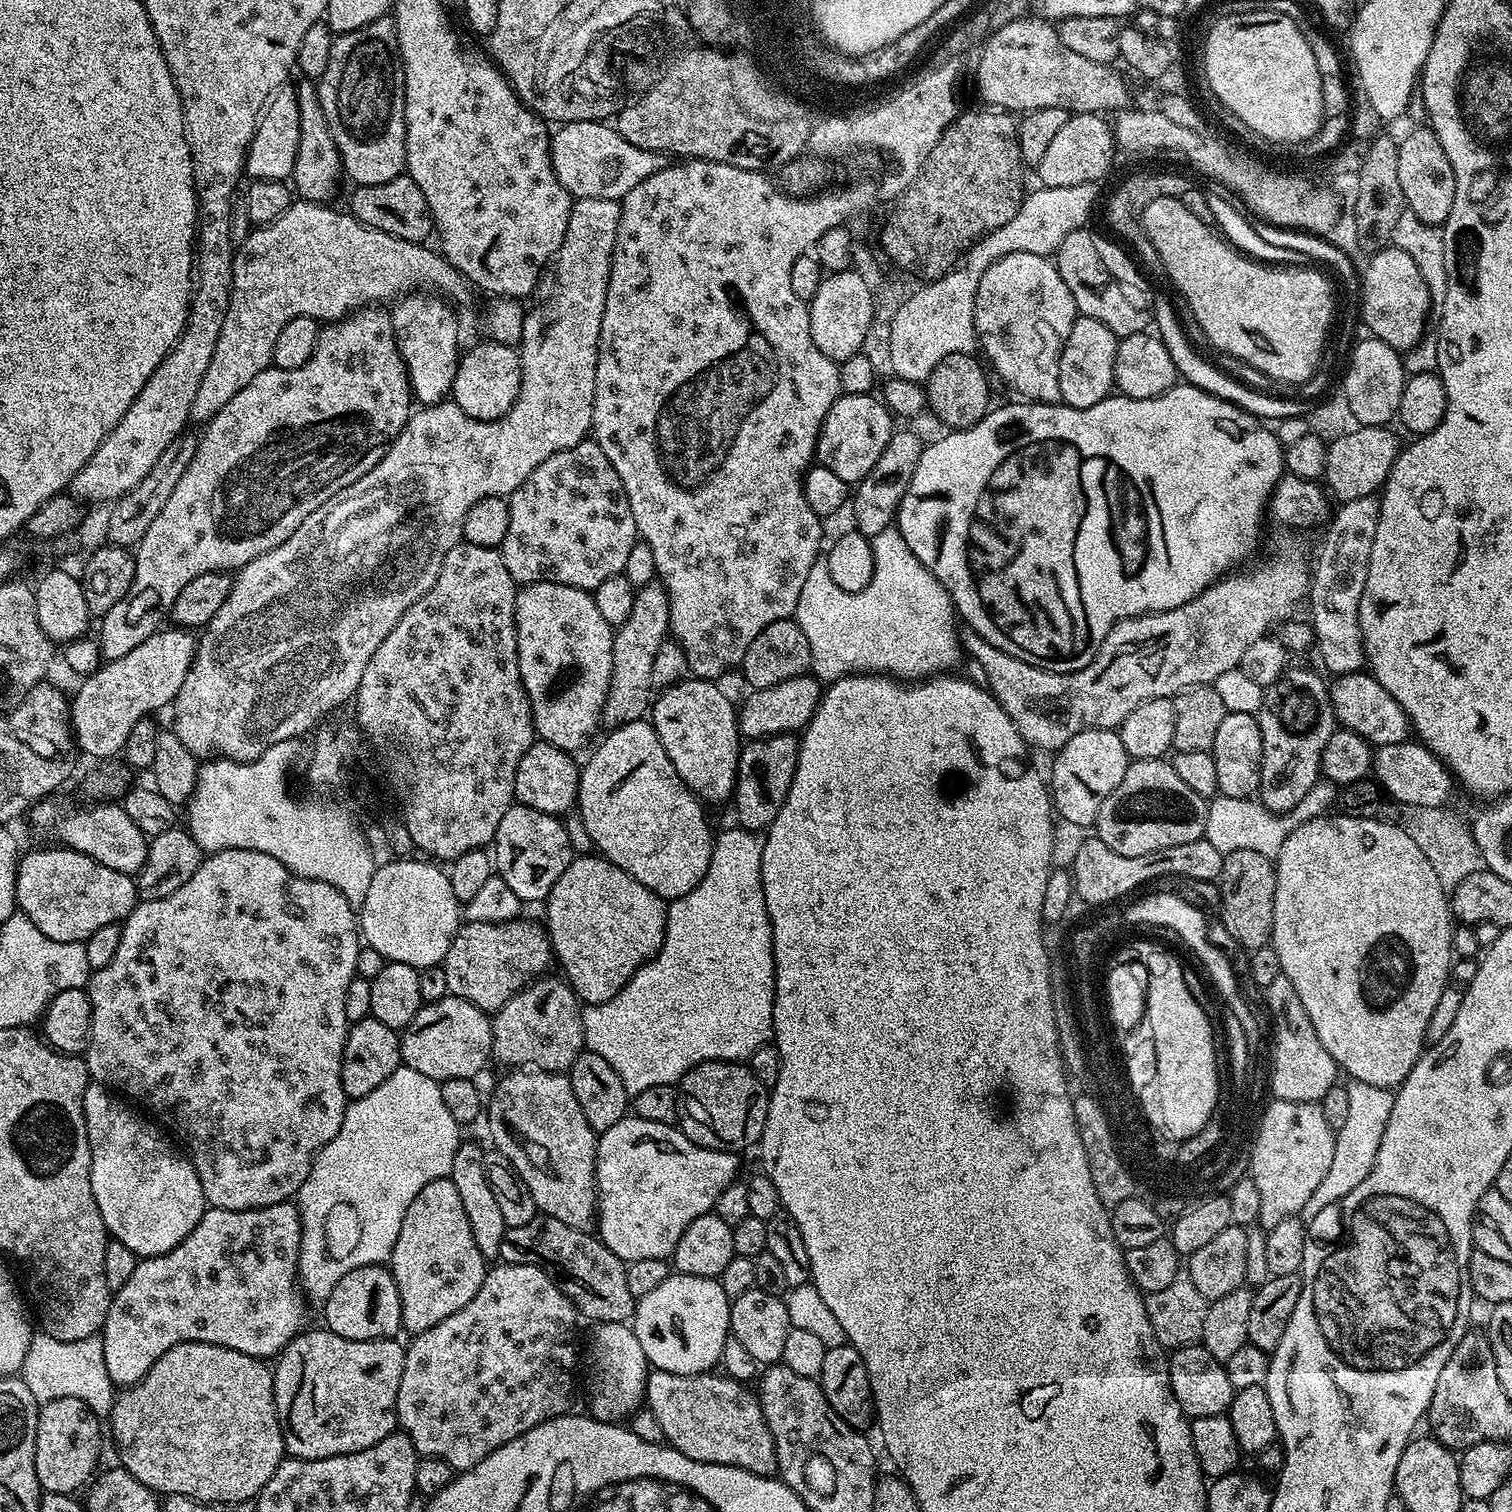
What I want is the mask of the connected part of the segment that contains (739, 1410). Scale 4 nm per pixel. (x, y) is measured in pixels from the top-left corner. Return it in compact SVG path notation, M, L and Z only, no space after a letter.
M652 1370L648 1373L646 1406L658 1418L667 1443L682 1454L702 1462L745 1468L759 1476L776 1476L776 1443L768 1433L757 1393L748 1388L723 1374L687 1376Z

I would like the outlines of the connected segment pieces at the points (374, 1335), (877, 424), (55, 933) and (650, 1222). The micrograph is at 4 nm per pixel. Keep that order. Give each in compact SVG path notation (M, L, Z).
M367 1264L358 1270L350 1270L350 1274L346 1274L346 1278L342 1278L338 1282L338 1286L334 1286L334 1290L330 1290L328 1299L323 1301L324 1320L328 1331L338 1334L342 1338L350 1338L351 1340L382 1340L392 1338L401 1331L402 1325L402 1306L398 1298L398 1286L394 1282L391 1271L387 1267L379 1264Z
M841 394L831 406L819 432L817 461L849 484L861 482L870 473L894 431L893 415L879 397L874 397L872 394Z
M67 846L26 851L16 865L16 907L46 938L83 942L101 926L120 924L138 903L135 879Z
M629 1114L610 1130L599 1133L596 1146L596 1202L598 1215L594 1221L598 1238L622 1261L638 1258L668 1260L678 1246L678 1238L702 1214L713 1211L718 1194L737 1179L740 1164L737 1153L703 1148L681 1132L679 1127L643 1120Z

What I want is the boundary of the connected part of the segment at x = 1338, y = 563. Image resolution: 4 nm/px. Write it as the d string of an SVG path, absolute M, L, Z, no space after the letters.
M1375 495L1339 505L1326 526L1318 566L1313 567L1310 576L1308 602L1312 604L1310 625L1314 631L1314 642L1317 650L1320 650L1323 664L1336 676L1361 671L1366 662L1361 638L1360 606L1379 517L1380 501Z

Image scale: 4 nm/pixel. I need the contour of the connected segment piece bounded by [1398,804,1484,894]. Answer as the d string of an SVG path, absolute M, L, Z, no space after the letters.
M1403 805L1398 817L1398 823L1403 832L1415 843L1423 856L1430 862L1438 882L1446 894L1457 888L1458 883L1468 878L1470 874L1483 871L1483 860L1480 847L1472 836L1469 825L1447 807L1410 806Z

